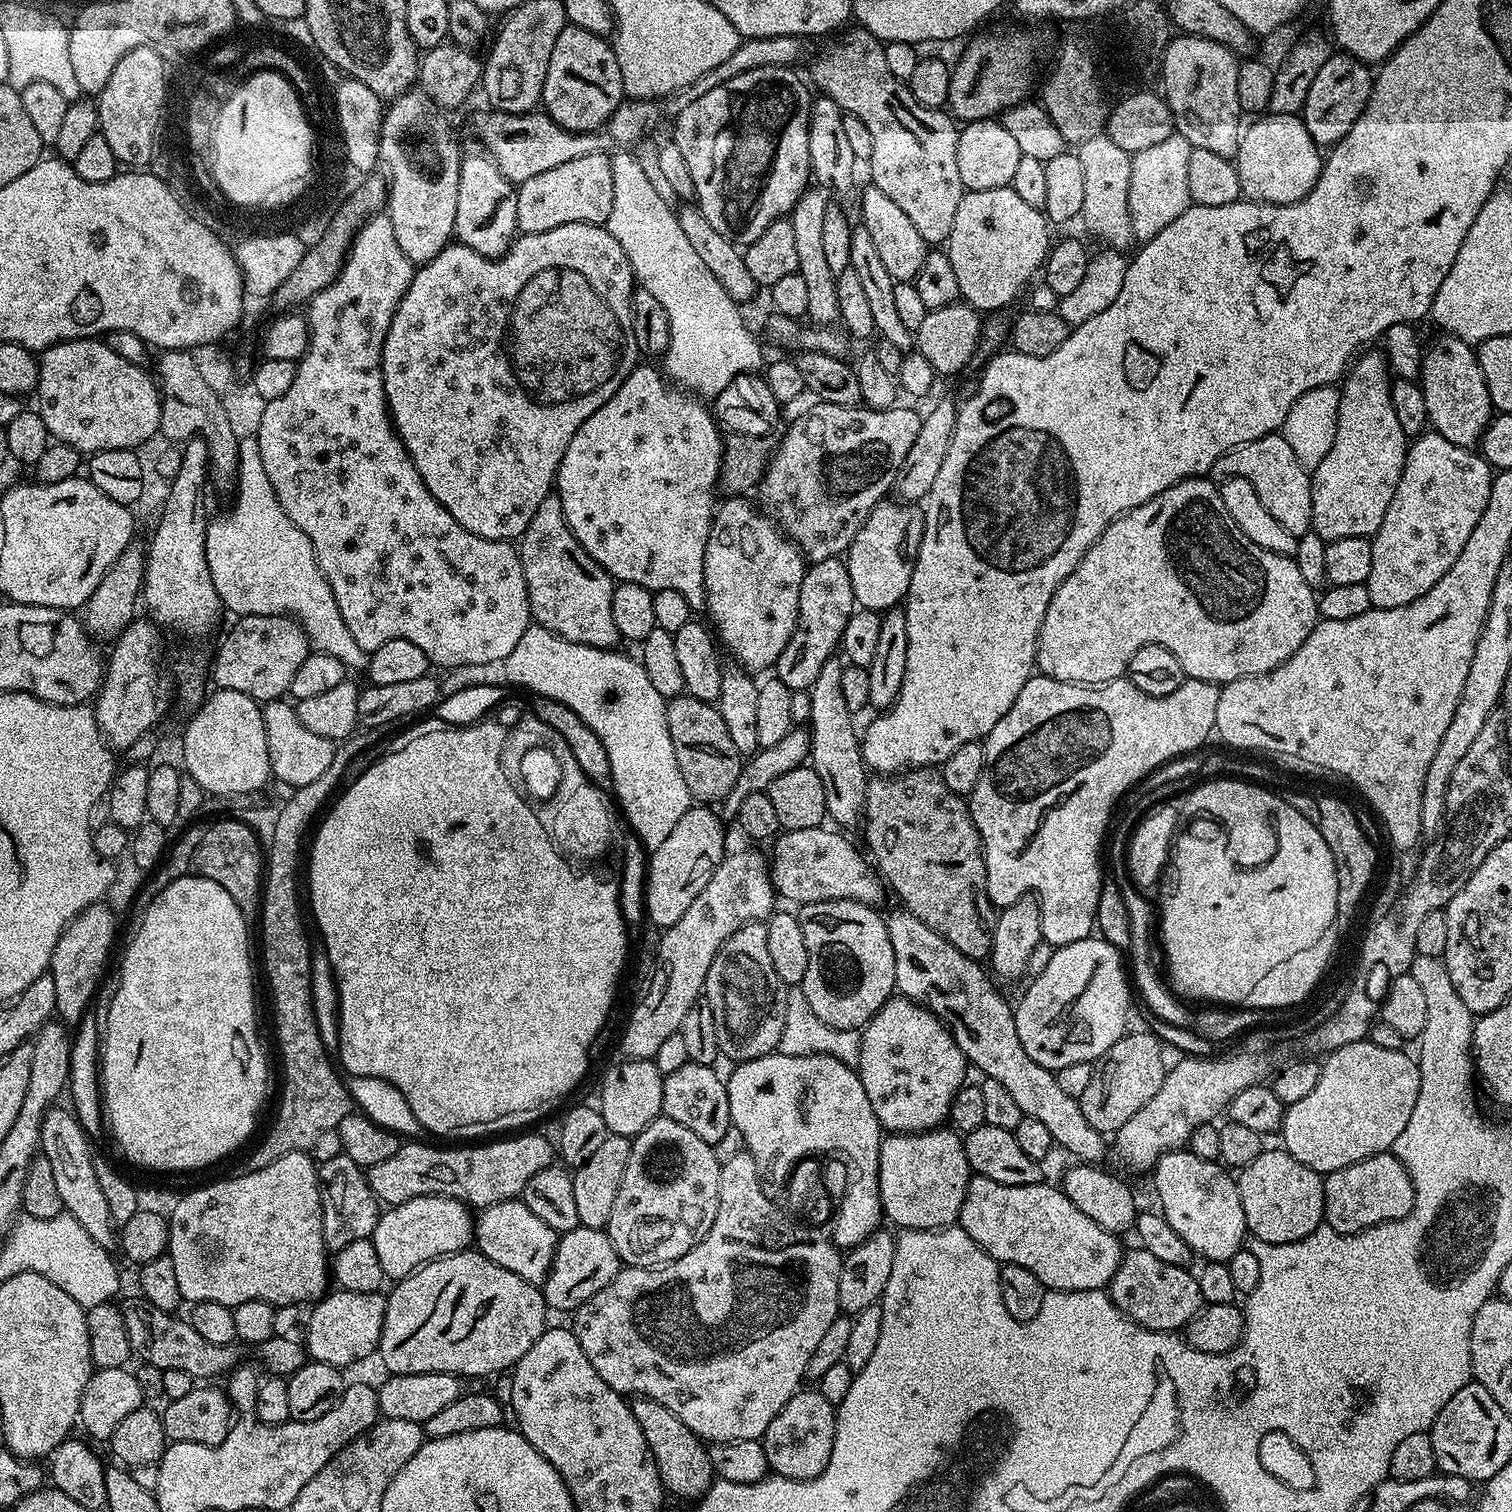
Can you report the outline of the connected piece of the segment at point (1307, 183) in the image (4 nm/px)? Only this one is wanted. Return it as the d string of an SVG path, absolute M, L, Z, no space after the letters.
M1264 114L1253 120L1256 121L1249 128L1247 125L1241 131L1234 157L1243 199L1254 200L1257 204L1293 204L1301 200L1303 196L1308 196L1320 177L1322 152L1311 138L1301 117L1299 115Z

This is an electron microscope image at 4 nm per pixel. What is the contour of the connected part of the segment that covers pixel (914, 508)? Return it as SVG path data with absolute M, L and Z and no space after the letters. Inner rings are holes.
M885 498L873 506L846 553L850 586L860 608L883 614L907 597L923 533L924 509L919 503Z

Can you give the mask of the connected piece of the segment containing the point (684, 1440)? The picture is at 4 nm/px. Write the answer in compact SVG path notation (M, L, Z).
M637 1396L631 1401L631 1406L634 1418L638 1418L638 1426L642 1426L642 1434L646 1434L646 1446L650 1446L650 1454L654 1454L665 1493L672 1495L673 1492L684 1500L699 1501L714 1482L705 1441L695 1436L690 1426L686 1426L673 1412L666 1410L662 1402L654 1402L648 1396Z

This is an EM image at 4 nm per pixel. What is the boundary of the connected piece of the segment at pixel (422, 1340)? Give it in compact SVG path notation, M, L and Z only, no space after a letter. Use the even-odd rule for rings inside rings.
M461 1250L452 1253L451 1256L442 1256L439 1260L430 1260L421 1268L416 1269L415 1272L410 1273L409 1276L405 1276L403 1280L395 1281L394 1287L396 1289L390 1294L387 1293L386 1296L388 1305L382 1322L382 1334L378 1349L378 1357L380 1356L381 1362L384 1363L385 1373L393 1376L422 1374L423 1372L449 1372L451 1376L461 1378L467 1378L467 1376L489 1376L492 1378L515 1368L516 1363L522 1358L522 1354L526 1354L526 1350L530 1350L530 1346L534 1346L534 1342L538 1342L538 1338L550 1324L550 1320L548 1320L550 1309L544 1300L543 1291L537 1285L518 1278L518 1274L490 1262L479 1250Z

